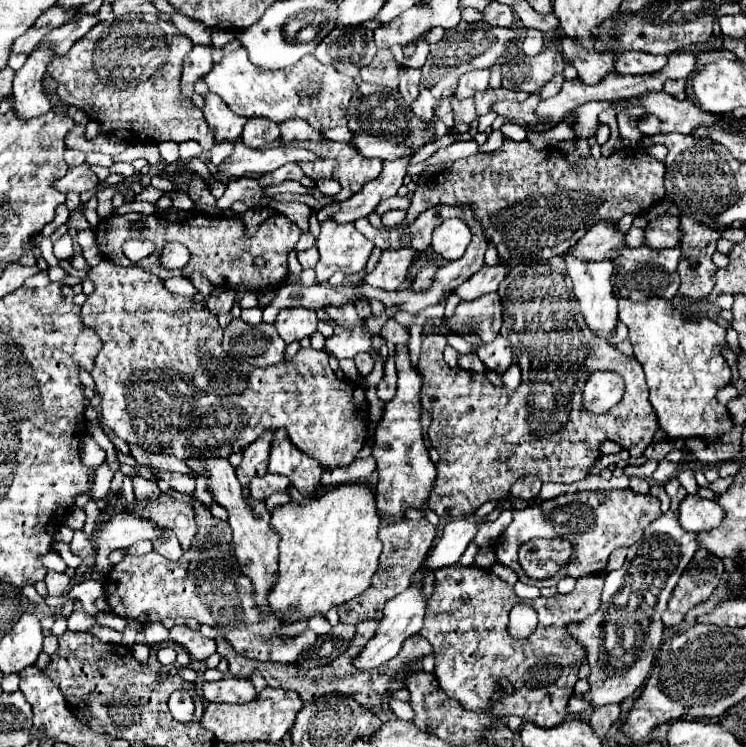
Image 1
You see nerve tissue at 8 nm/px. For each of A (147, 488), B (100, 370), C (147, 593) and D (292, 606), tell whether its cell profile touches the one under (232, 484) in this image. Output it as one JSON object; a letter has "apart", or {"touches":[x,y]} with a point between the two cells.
{"A":"apart","B":{"touches":[211,457]},"C":{"touches":[244,573]},"D":{"touches":[277,562]}}

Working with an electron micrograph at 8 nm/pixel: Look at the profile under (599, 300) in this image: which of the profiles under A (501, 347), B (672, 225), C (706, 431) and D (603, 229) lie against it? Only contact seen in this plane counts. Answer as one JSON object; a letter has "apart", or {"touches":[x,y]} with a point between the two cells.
{"A":"apart","B":"apart","C":{"touches":[617,310]},"D":{"touches":[587,260]}}

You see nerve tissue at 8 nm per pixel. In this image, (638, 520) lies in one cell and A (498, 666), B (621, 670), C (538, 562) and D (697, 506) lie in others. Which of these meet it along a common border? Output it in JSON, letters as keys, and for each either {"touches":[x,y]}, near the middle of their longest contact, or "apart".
{"A":{"touches":[589,574]},"B":{"touches":[644,530]},"C":{"touches":[545,538]},"D":"apart"}

